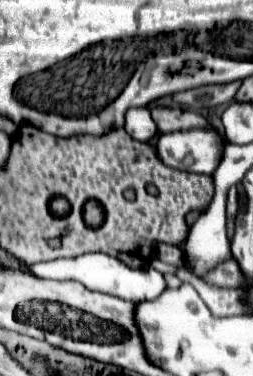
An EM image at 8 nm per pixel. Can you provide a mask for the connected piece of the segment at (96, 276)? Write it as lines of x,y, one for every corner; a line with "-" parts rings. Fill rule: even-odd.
91,252
81,256
81,284
89,290
97,290
103,294
113,294
117,298
125,298
131,302
143,302
143,300
155,300
167,290
165,276
155,270
153,266
141,266
141,268
129,268
125,262
121,262
115,256
103,254
103,252

